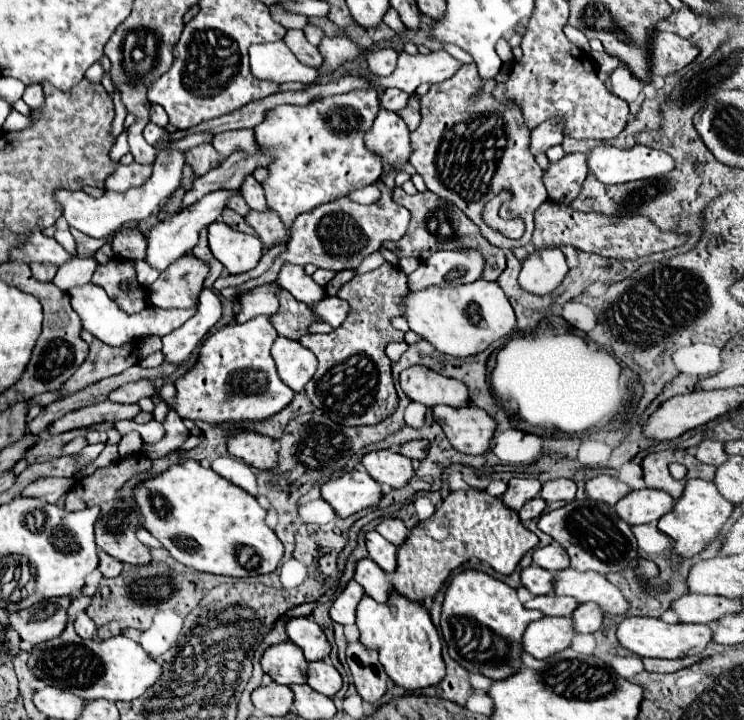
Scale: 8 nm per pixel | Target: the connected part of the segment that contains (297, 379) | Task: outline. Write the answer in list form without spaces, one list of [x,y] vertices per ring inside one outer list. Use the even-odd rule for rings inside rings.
[[[278,337],[274,341],[272,357],[276,361],[280,379],[294,391],[302,391],[318,367],[318,359],[310,349],[286,337]]]

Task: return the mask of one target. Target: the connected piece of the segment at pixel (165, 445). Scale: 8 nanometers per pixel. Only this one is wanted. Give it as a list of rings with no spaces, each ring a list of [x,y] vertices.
[[[172,411],[168,413],[168,417],[164,421],[164,429],[166,429],[166,437],[162,441],[158,441],[152,447],[144,447],[142,449],[150,459],[158,459],[158,457],[168,455],[170,451],[180,447],[188,439],[188,435],[190,435],[190,431],[184,427],[182,419],[178,415],[174,415]]]

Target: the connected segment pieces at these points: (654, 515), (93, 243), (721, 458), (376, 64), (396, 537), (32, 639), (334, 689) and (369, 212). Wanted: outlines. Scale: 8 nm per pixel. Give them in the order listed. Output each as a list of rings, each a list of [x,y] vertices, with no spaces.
[[[632,491],[622,501],[616,503],[616,513],[628,523],[628,525],[642,525],[650,521],[658,521],[666,513],[670,513],[674,507],[674,499],[666,491]]]
[[[70,229],[70,233],[74,235],[76,243],[78,243],[78,255],[80,257],[94,257],[94,253],[106,243],[106,239],[88,239],[84,233],[78,233],[76,229]]]
[[[706,439],[706,441],[702,441],[702,443],[698,445],[696,457],[698,457],[702,463],[714,465],[714,467],[722,465],[722,463],[728,459],[728,455],[726,455],[726,451],[724,451],[724,443],[710,441],[710,439]]]
[[[390,47],[386,49],[380,49],[380,51],[370,51],[368,53],[368,67],[374,75],[378,77],[386,77],[394,71],[394,65],[396,65],[396,57],[398,53]]]
[[[386,519],[386,521],[382,521],[378,525],[376,531],[382,537],[386,537],[390,543],[394,543],[396,547],[400,547],[406,541],[406,537],[408,537],[408,529],[404,527],[404,523],[400,519]]]
[[[70,597],[56,599],[56,611],[52,615],[48,615],[48,619],[42,619],[42,621],[34,617],[34,613],[36,613],[34,607],[26,609],[26,611],[12,613],[10,615],[10,625],[14,625],[14,629],[20,633],[22,641],[32,643],[32,645],[56,639],[66,629],[70,603],[72,603]]]
[[[318,661],[308,665],[308,685],[326,697],[334,697],[342,687],[342,677],[332,663]]]
[[[384,183],[379,185],[381,190],[380,199],[370,205],[362,205],[350,201],[348,197],[341,197],[316,207],[310,213],[298,215],[292,225],[290,225],[290,241],[286,245],[286,251],[280,253],[274,259],[274,265],[262,273],[258,279],[250,279],[242,283],[240,287],[228,287],[222,289],[222,295],[226,299],[236,299],[240,293],[246,293],[254,287],[260,287],[264,283],[274,283],[278,277],[278,271],[282,269],[284,263],[292,265],[316,265],[320,269],[330,269],[330,271],[344,271],[344,269],[356,269],[362,259],[382,247],[384,241],[388,239],[400,239],[406,233],[410,212],[401,205],[394,202],[392,190],[386,187]]]

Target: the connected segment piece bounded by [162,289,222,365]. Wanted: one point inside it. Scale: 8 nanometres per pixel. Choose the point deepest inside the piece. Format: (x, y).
(177, 347)

